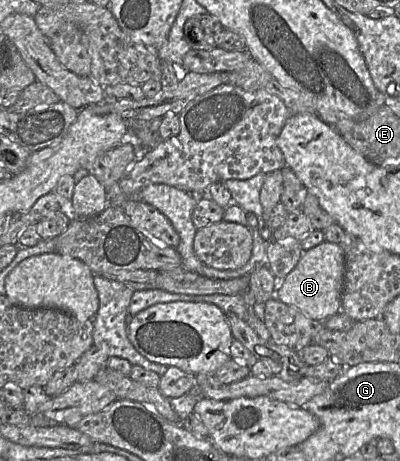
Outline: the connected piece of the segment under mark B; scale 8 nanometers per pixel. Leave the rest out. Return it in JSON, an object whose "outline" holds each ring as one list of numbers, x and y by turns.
{"outline":[[323,241,303,252,295,268,284,278,282,286,276,291,275,298,322,322,341,312,344,273,345,252,339,244]]}

